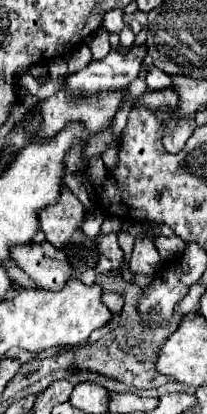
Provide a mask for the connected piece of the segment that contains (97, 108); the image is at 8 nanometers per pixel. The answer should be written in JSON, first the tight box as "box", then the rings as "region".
{"box":[36,87,124,139],"region":[[[60,87],[56,95],[40,103],[44,125],[36,135],[40,139],[50,139],[70,121],[84,121],[86,127],[96,133],[114,119],[122,95],[124,89],[118,93],[102,93],[102,97],[94,97],[94,101],[70,101],[64,87]]]}

